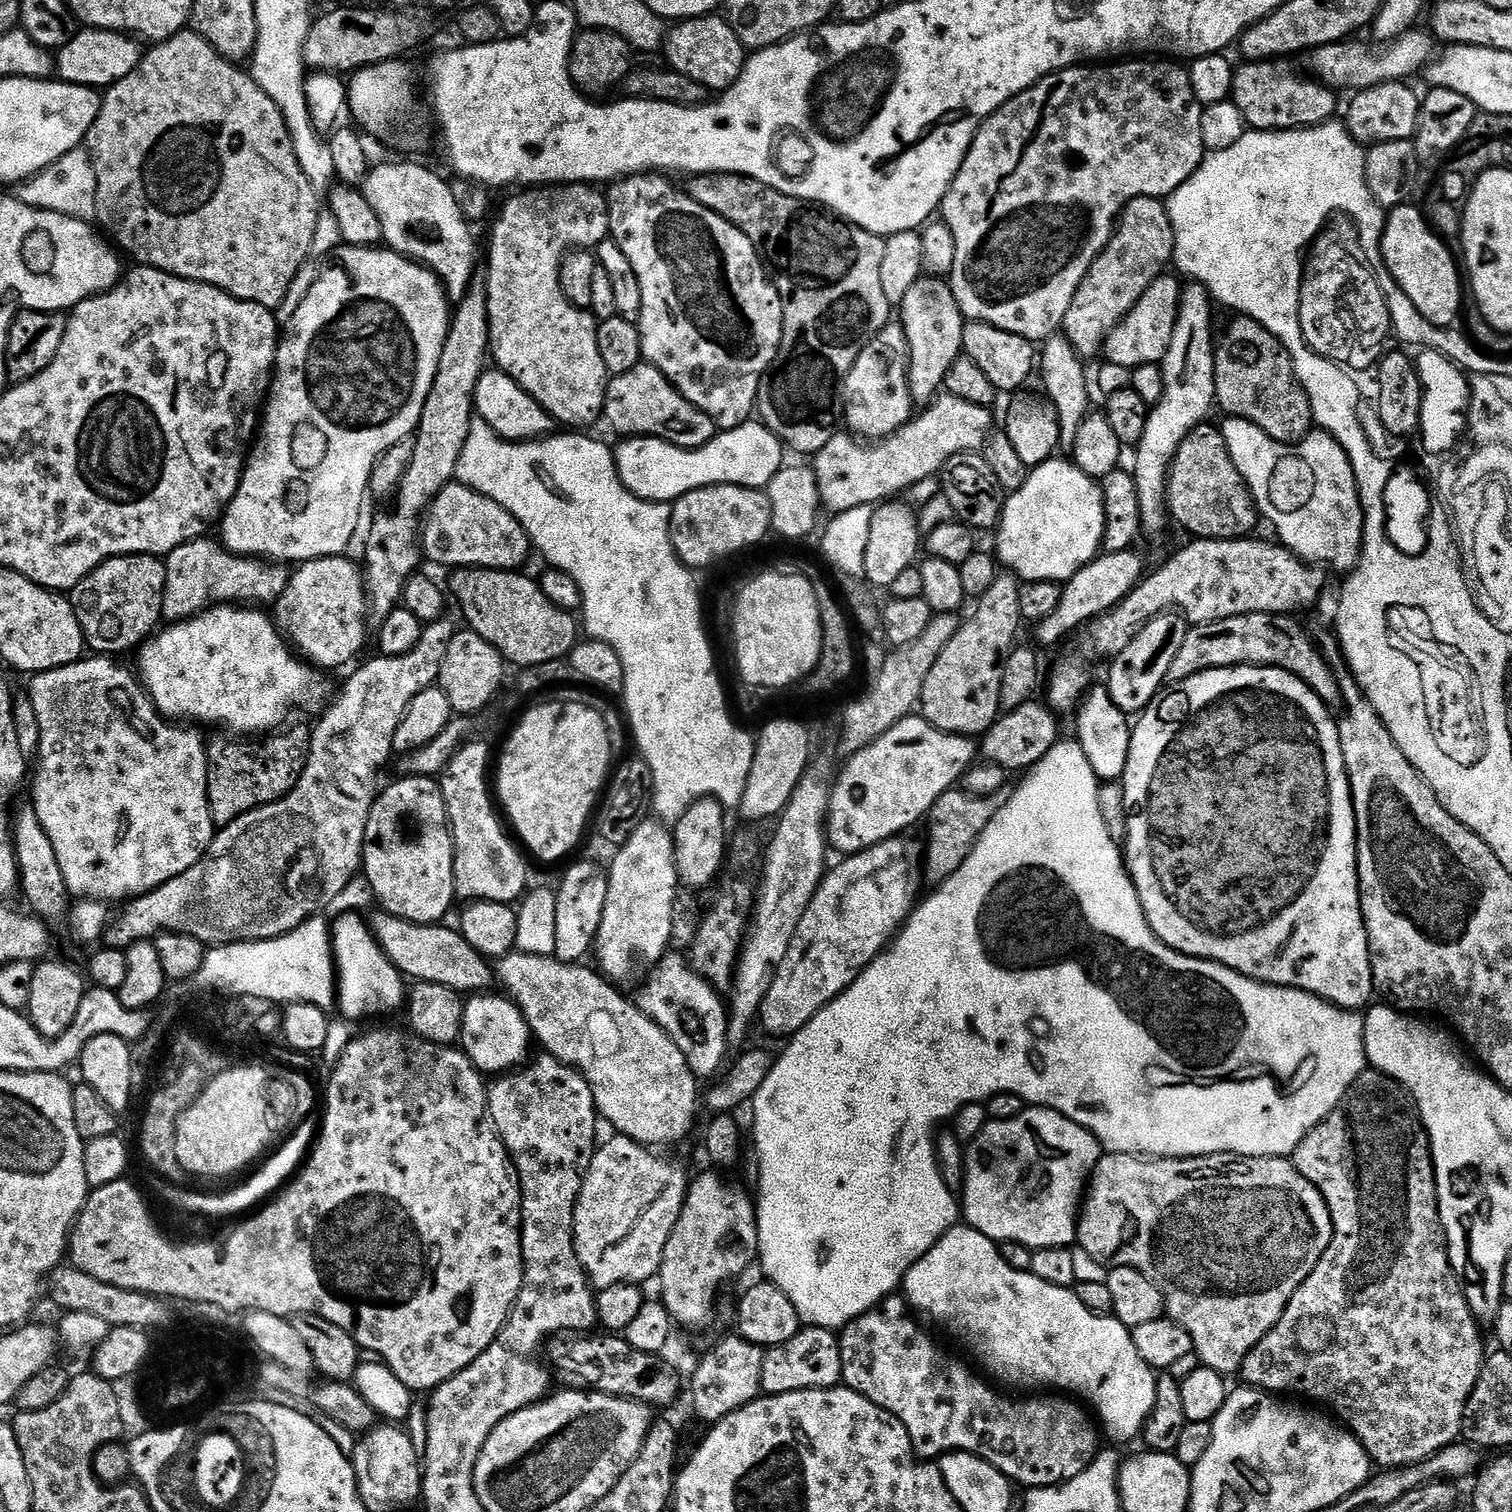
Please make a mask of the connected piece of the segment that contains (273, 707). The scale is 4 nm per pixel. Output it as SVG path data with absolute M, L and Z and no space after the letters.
M221 606L219 608L207 608L205 612L199 612L190 620L169 623L168 628L161 627L151 638L144 641L139 649L140 668L138 667L138 679L144 686L151 700L156 703L156 709L165 718L180 718L176 716L189 716L192 720L201 720L204 724L225 724L233 728L236 734L268 734L279 729L285 723L284 719L295 710L296 704L308 704L316 696L316 688L312 685L313 669L289 645L279 628L276 627L273 617L268 616L264 610L253 610L248 606Z

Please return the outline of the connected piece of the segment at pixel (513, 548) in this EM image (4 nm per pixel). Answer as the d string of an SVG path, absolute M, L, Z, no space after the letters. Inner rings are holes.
M453 482L440 491L428 507L422 525L422 552L436 564L445 564L448 570L462 568L499 568L501 570L520 570L525 566L528 555L533 555L532 539L526 530L498 502L470 490L465 484Z

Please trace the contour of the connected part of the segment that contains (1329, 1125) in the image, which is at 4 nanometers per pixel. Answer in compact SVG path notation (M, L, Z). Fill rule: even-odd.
M1366 1070L1352 1083L1350 1090L1346 1090L1346 1094L1340 1099L1334 1111L1332 1111L1317 1128L1310 1129L1306 1134L1306 1138L1302 1138L1302 1142L1296 1147L1296 1151L1292 1153L1290 1159L1294 1167L1298 1170L1298 1174L1302 1174L1302 1178L1306 1178L1324 1195L1324 1201L1328 1203L1328 1209L1332 1215L1332 1241L1326 1250L1326 1254L1322 1254L1322 1258L1316 1263L1314 1270L1306 1278L1306 1282L1302 1282L1302 1286L1298 1286L1298 1290L1294 1290L1294 1294L1290 1298L1290 1302L1286 1306L1282 1318L1272 1327L1270 1334L1266 1334L1266 1338L1262 1338L1262 1342L1258 1342L1258 1346L1254 1346L1254 1350L1250 1350L1250 1354L1246 1354L1246 1358L1242 1362L1238 1373L1239 1379L1244 1379L1241 1381L1243 1381L1247 1387L1259 1388L1261 1392L1270 1392L1273 1394L1293 1392L1294 1395L1305 1396L1308 1400L1321 1400L1322 1403L1329 1404L1329 1406L1333 1408L1331 1411L1335 1413L1337 1417L1339 1417L1338 1415L1341 1416L1339 1419L1343 1421L1348 1431L1359 1438L1361 1446L1368 1451L1368 1456L1372 1460L1373 1465L1379 1466L1381 1469L1407 1468L1410 1464L1420 1464L1424 1460L1429 1460L1435 1452L1441 1452L1442 1449L1448 1448L1461 1439L1466 1402L1478 1382L1480 1368L1484 1365L1486 1359L1484 1340L1480 1337L1481 1325L1478 1323L1476 1316L1472 1313L1470 1306L1466 1302L1466 1298L1460 1286L1460 1279L1456 1276L1456 1271L1452 1269L1452 1263L1448 1257L1448 1246L1444 1243L1440 1226L1440 1209L1436 1206L1436 1174L1432 1171L1432 1150L1428 1147L1428 1133L1424 1131L1424 1125L1421 1124L1420 1117L1414 1111L1413 1105L1402 1095L1402 1089L1399 1083L1393 1080L1391 1076L1385 1076L1383 1072Z

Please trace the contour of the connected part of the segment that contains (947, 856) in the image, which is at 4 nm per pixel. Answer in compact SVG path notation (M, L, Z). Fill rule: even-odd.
M959 787L948 789L934 802L932 811L926 817L928 824L928 857L924 864L928 869L924 876L932 883L932 886L939 886L950 879L953 874L966 862L968 855L972 853L972 845L986 830L986 826L1006 806L1010 792L1003 787L992 792L988 796L974 796L971 792L965 792Z

